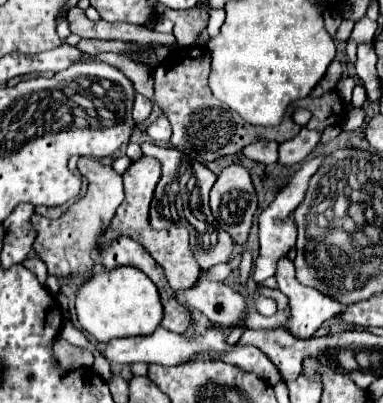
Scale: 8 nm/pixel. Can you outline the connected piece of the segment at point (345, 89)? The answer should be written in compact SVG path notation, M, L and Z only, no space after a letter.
M345 76L345 78L337 84L337 92L339 92L339 96L345 100L345 104L351 102L351 90L353 90L355 84L357 84L357 82L355 82L355 78L351 78L351 76Z

